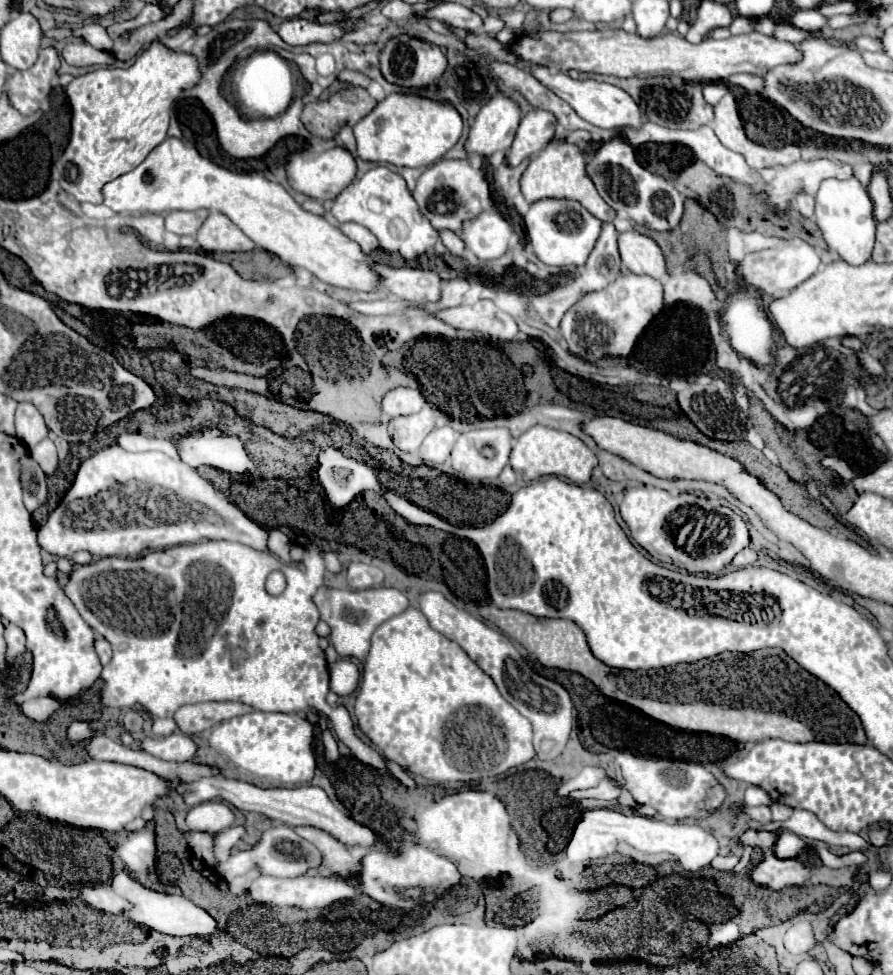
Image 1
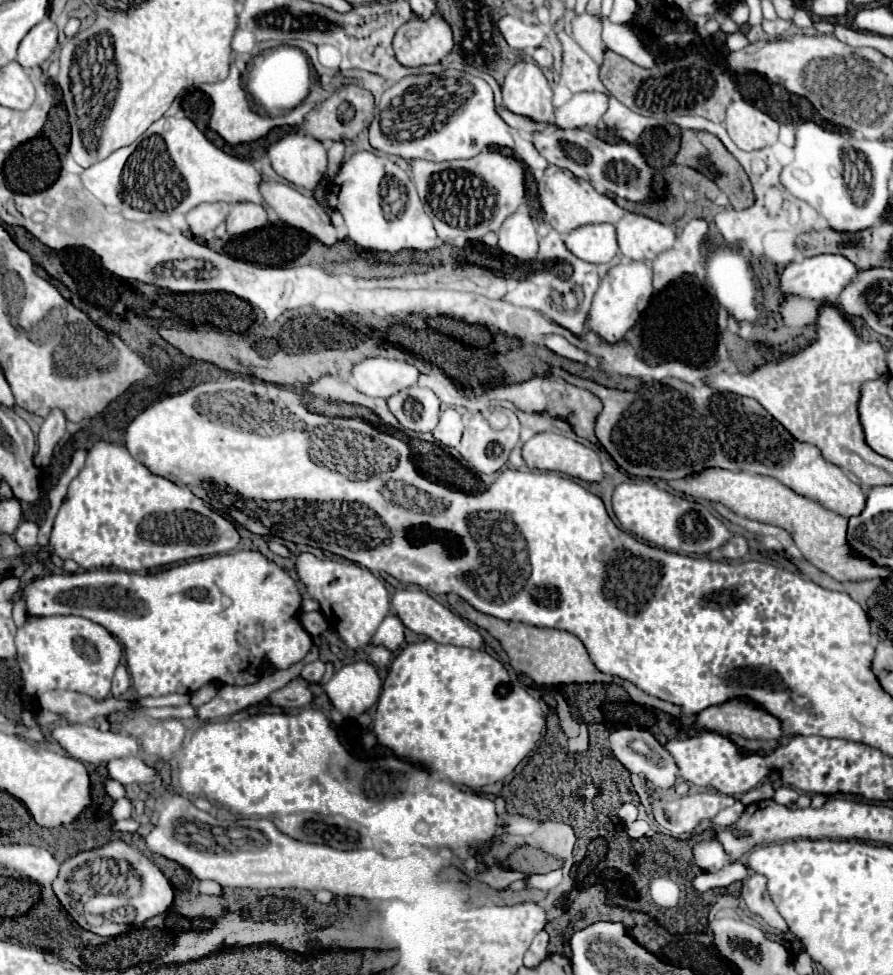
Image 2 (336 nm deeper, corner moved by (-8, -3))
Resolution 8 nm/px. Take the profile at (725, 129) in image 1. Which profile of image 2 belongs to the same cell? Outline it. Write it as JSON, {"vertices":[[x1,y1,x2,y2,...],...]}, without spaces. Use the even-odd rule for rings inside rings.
{"vertices":[[742,98,734,100,728,106,728,112,726,109,724,120,714,124,724,124,726,134,730,134,732,142,742,150,758,150,776,144,780,128,776,120]]}

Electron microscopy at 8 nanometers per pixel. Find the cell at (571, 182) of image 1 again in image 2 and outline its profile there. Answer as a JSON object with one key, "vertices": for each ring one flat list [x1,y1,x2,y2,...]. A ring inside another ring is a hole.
{"vertices":[[548,166,544,176,538,180,538,200,550,226,560,234,568,234,572,232,572,228,584,224,616,224,624,216,624,210,614,200,610,200,606,194,600,194,590,182,580,180,568,170,560,170,558,166]]}

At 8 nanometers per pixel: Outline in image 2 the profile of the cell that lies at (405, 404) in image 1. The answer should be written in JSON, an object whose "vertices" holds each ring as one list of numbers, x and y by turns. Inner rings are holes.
{"vertices":[[366,358,352,370,352,381,348,384,358,388,366,396,390,398,418,382,418,368,398,360]]}

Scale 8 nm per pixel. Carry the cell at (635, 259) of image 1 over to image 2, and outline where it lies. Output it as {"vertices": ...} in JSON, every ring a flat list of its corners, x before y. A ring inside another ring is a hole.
{"vertices":[[632,212,622,216,616,230,620,252,630,260,654,260,660,252,672,248,676,240,672,226]]}

